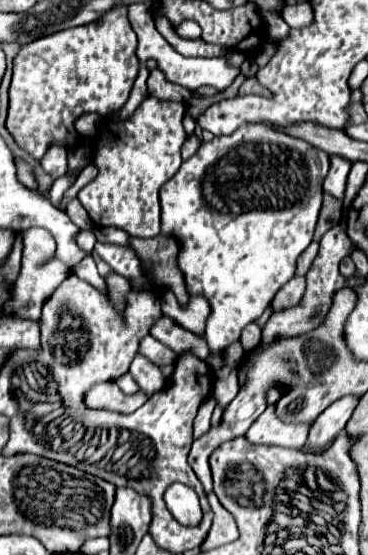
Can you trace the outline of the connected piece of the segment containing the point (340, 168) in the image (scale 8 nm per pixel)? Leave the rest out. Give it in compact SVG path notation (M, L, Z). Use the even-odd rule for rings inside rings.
M331 155L331 169L325 177L323 189L325 193L333 195L335 199L343 201L345 199L345 187L347 187L347 175L351 169L351 161L339 157L339 155Z

